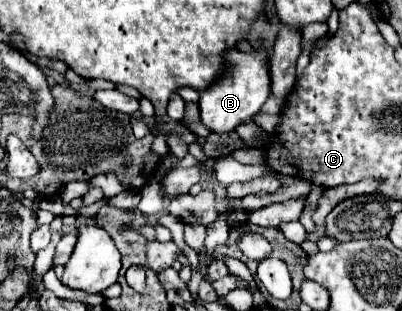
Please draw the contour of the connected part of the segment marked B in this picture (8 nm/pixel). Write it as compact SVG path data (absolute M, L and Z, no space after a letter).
M231 51L227 53L229 69L227 73L217 81L217 85L201 91L199 99L199 111L201 111L201 121L203 125L219 135L219 137L229 137L237 125L251 121L261 105L269 97L269 69L267 69L267 51L253 51L253 53L243 53L243 51Z

